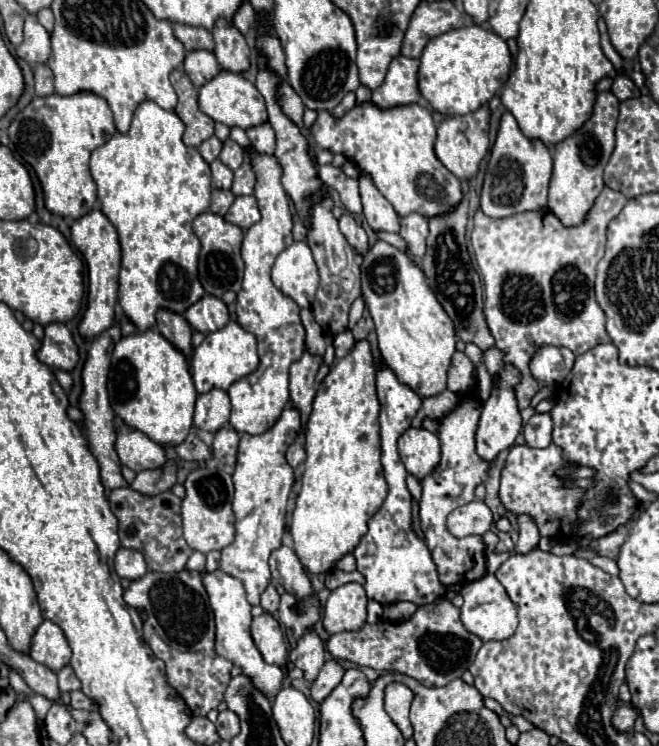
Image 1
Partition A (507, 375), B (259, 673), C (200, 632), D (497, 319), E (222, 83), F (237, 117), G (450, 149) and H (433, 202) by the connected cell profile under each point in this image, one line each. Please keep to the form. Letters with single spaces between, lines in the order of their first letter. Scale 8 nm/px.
A
B
C
D
E F
G
H

